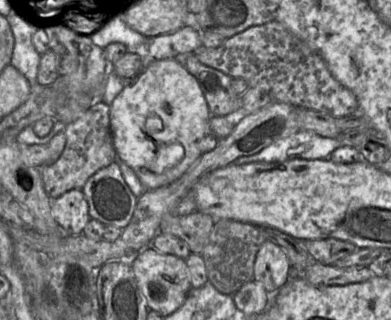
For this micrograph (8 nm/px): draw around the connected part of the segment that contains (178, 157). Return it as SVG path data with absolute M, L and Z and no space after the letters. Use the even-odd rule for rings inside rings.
M179 59L150 60L134 80L127 81L109 106L116 159L134 171L145 189L170 184L202 155L198 143L209 133L211 116L198 80Z

